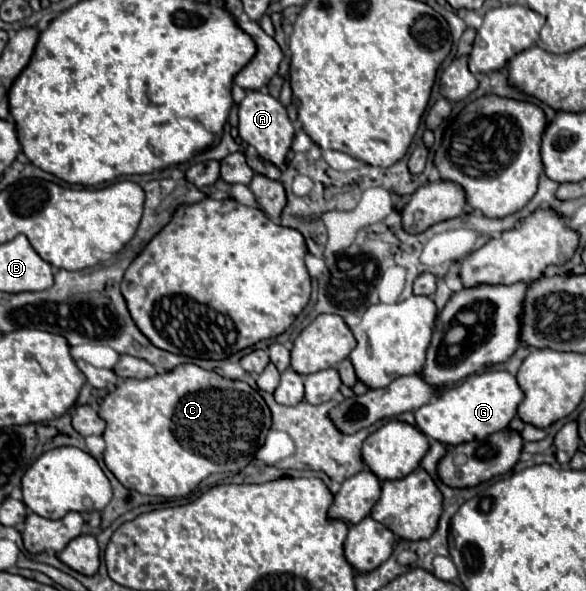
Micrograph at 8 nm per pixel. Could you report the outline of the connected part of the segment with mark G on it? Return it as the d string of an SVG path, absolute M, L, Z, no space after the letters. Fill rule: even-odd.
M487 371L473 375L457 387L447 389L437 401L427 403L415 411L415 425L431 439L443 445L459 445L475 439L485 439L495 431L509 427L523 401L523 391L509 371Z

